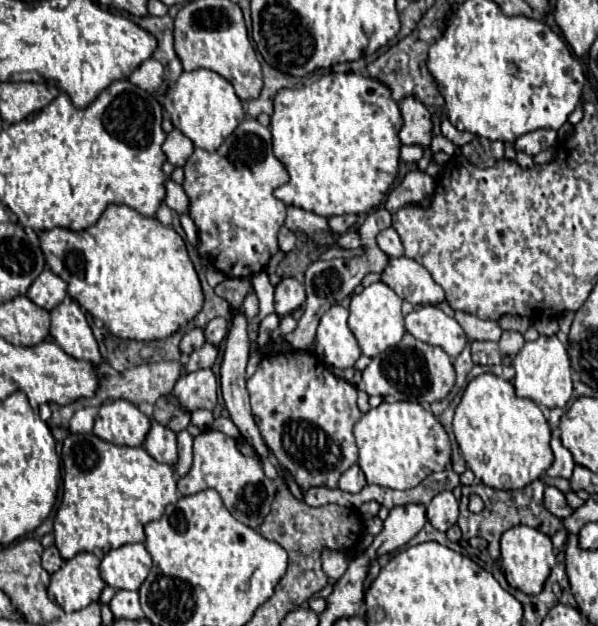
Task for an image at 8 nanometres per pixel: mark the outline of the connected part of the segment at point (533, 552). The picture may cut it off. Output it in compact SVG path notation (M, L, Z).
M513 527L503 533L501 537L501 567L505 573L505 579L511 587L527 593L527 595L537 595L543 589L545 579L551 573L551 567L555 565L555 553L551 547L551 539L531 527Z

